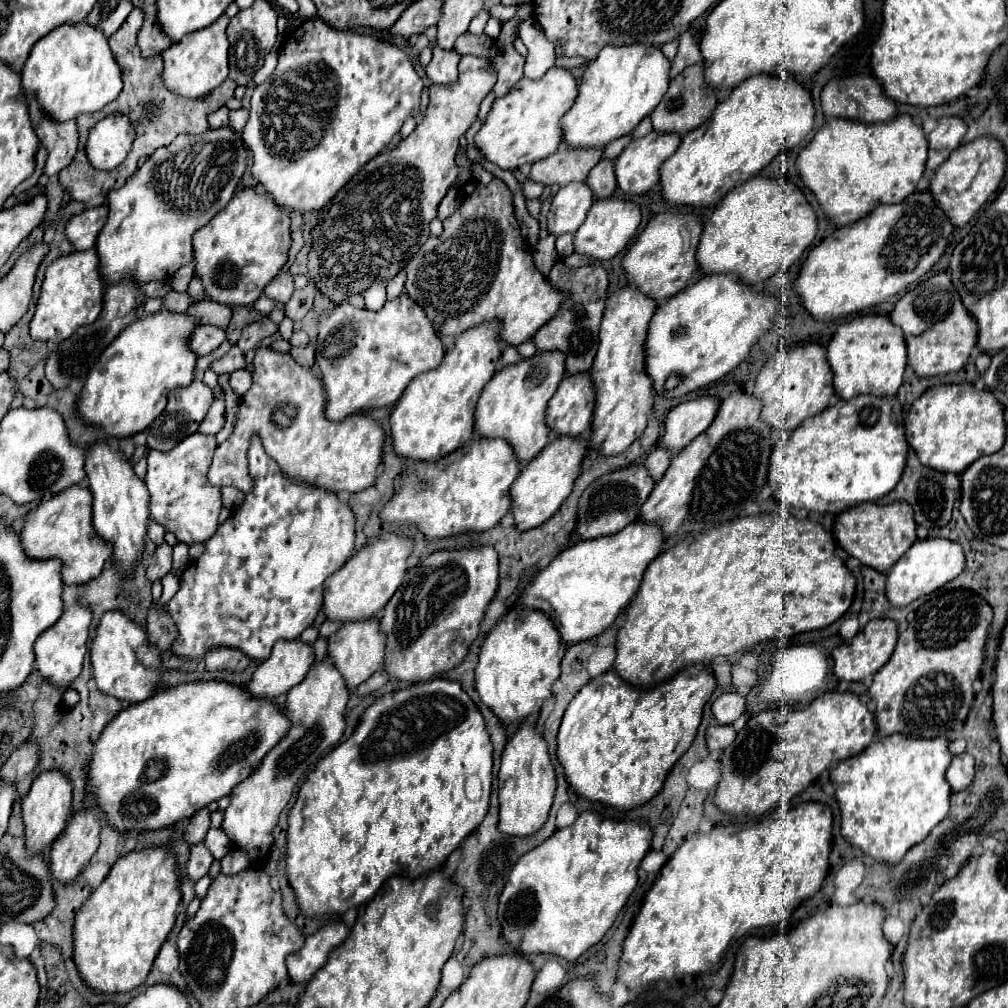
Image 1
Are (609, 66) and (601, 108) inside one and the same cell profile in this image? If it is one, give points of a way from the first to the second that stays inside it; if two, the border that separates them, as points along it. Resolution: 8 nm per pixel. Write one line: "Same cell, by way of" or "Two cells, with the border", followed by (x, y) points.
Same cell, by way of (610, 101)

